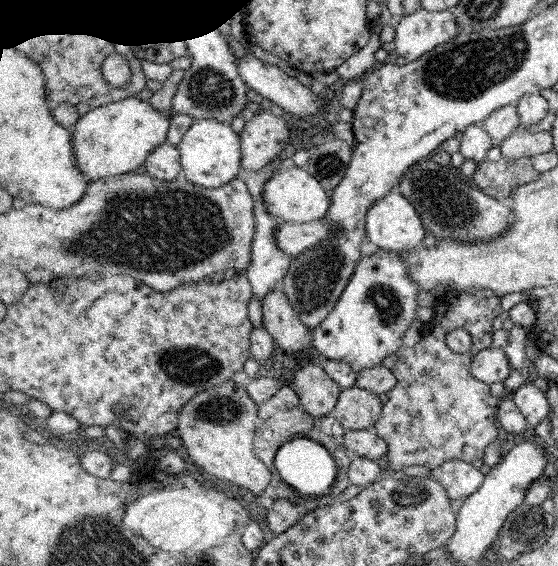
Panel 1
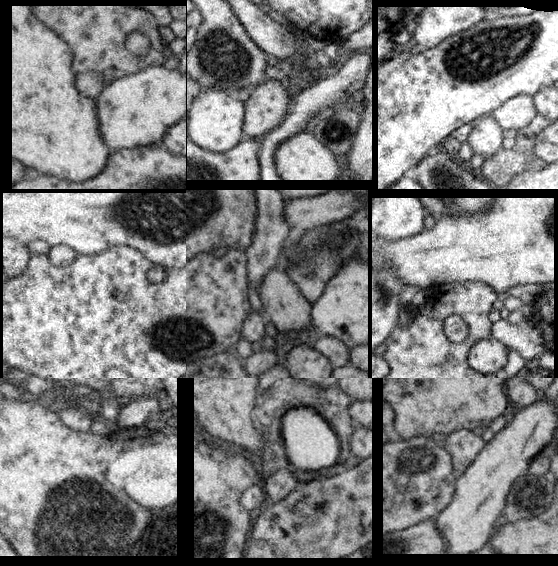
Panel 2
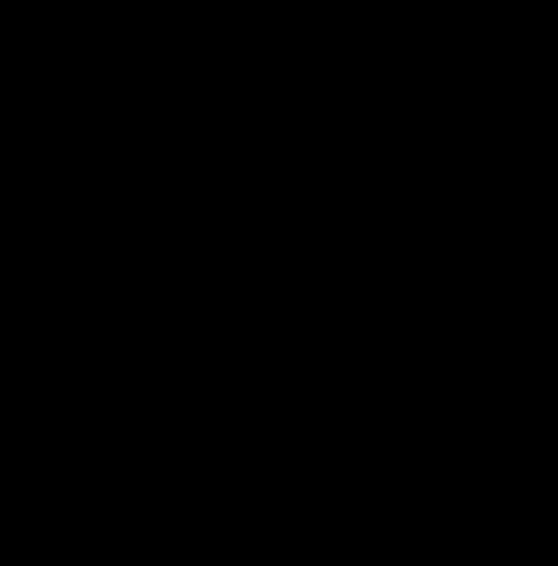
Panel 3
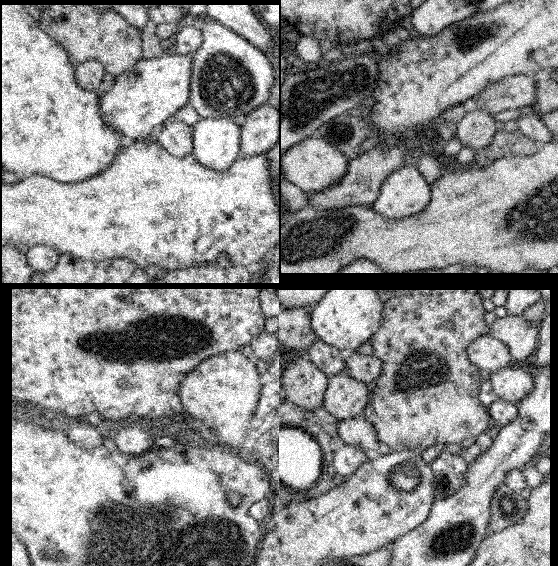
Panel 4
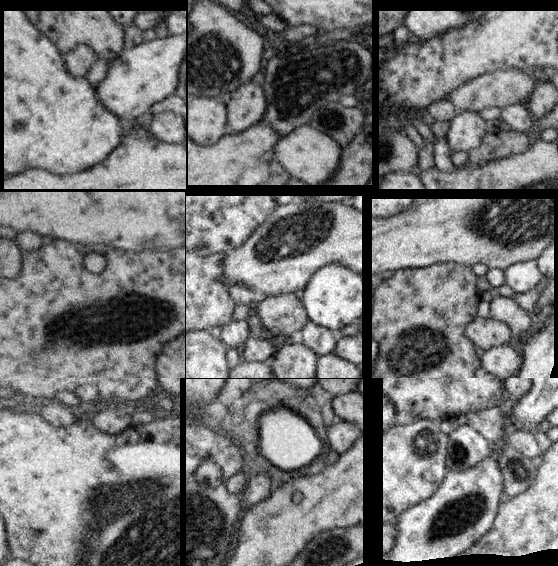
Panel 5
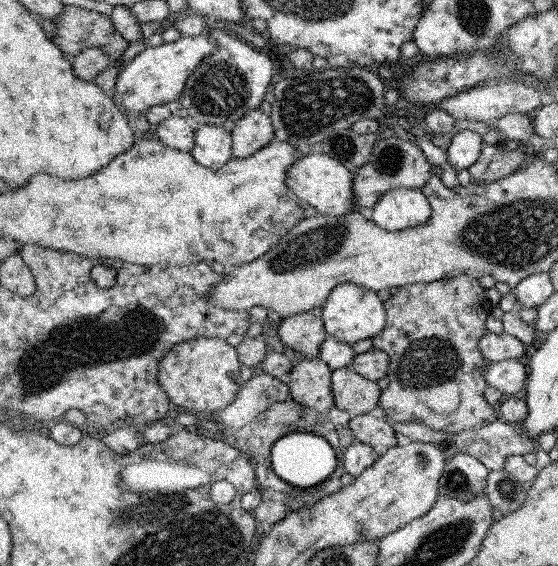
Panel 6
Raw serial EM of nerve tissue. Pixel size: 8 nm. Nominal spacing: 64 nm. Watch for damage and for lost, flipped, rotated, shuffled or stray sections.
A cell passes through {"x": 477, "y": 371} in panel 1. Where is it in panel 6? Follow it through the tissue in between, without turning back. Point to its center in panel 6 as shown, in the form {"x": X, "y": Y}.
{"x": 497, "y": 347}

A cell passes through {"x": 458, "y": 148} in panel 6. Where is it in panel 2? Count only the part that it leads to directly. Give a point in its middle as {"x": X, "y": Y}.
{"x": 485, "y": 140}

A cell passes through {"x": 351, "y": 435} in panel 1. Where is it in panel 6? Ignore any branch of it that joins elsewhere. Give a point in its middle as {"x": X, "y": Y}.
{"x": 375, "y": 431}

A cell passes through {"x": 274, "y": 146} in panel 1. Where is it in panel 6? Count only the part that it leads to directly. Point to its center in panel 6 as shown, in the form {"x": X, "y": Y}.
{"x": 253, "y": 133}

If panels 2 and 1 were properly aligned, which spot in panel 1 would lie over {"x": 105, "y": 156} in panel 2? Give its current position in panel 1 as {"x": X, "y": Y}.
{"x": 88, "y": 184}

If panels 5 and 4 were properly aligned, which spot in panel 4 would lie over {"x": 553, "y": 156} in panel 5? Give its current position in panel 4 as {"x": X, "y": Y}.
{"x": 557, "y": 160}

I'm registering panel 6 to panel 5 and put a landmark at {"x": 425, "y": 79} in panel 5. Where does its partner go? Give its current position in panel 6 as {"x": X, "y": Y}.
{"x": 430, "y": 91}

